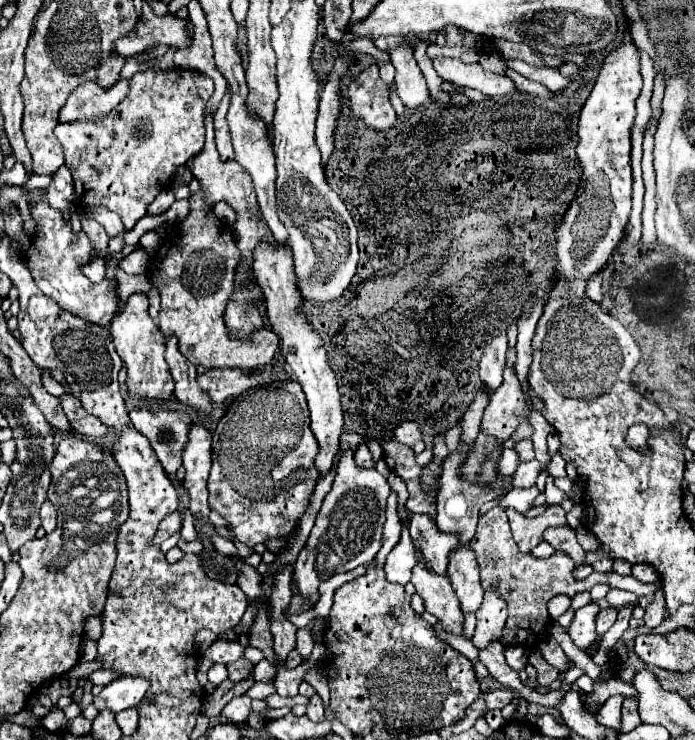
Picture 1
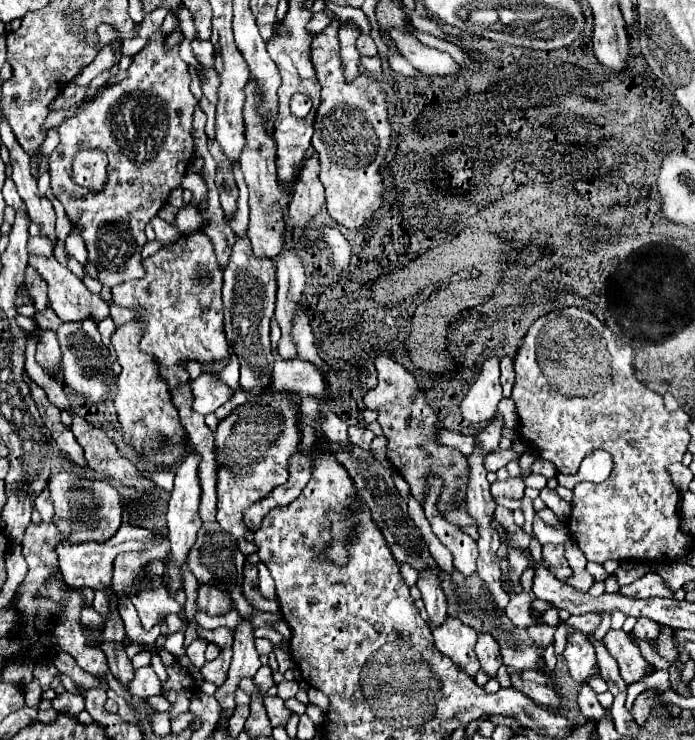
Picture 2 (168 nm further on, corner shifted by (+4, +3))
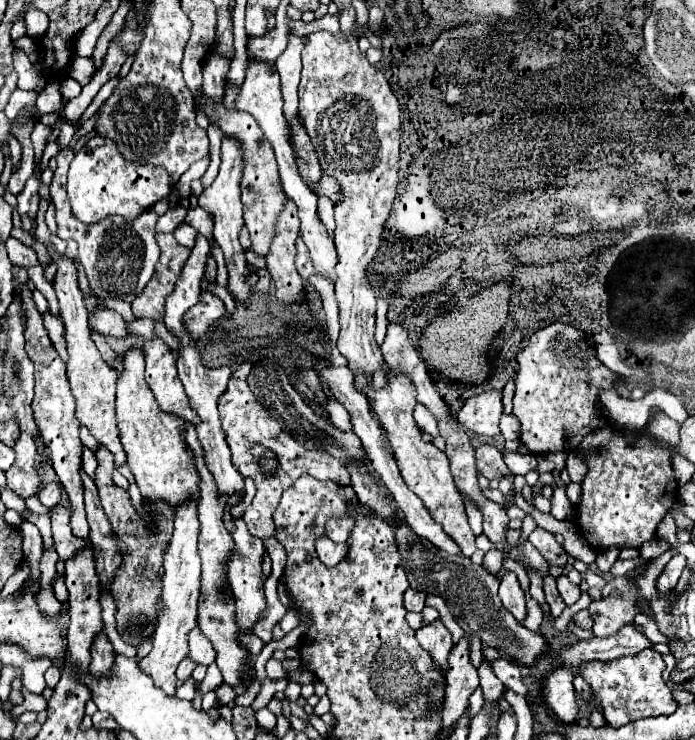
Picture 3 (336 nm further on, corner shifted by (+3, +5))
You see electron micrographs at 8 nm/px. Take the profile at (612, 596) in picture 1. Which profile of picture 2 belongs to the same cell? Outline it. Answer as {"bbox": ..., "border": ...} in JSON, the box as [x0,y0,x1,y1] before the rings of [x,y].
{"bbox":[620,573,674,597],"border":[[[646,573],[638,581],[622,587],[620,593],[628,595],[628,597],[658,597],[658,595],[660,597],[674,597],[674,591],[670,591],[666,581],[656,573]]]}

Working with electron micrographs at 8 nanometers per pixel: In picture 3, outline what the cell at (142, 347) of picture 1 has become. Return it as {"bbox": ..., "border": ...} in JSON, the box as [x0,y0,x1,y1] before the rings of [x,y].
{"bbox":[117,347,199,507],"border":[[[137,347],[127,349],[123,357],[123,371],[117,377],[117,427],[121,431],[121,443],[135,483],[143,497],[165,499],[171,507],[187,499],[199,499],[199,475],[193,463],[193,453],[189,451],[183,435],[185,421],[157,407],[157,399],[153,399],[153,391],[143,373],[143,351]]]}

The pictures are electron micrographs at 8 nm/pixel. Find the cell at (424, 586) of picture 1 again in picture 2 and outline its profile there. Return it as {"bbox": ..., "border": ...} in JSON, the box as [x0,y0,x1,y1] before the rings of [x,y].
{"bbox":[432,617,480,679],"border":[[[448,617],[448,621],[440,629],[432,629],[436,649],[450,657],[462,671],[466,671],[472,679],[476,677],[480,663],[476,661],[474,645],[476,645],[476,633],[472,627],[464,625],[460,619]]]}

